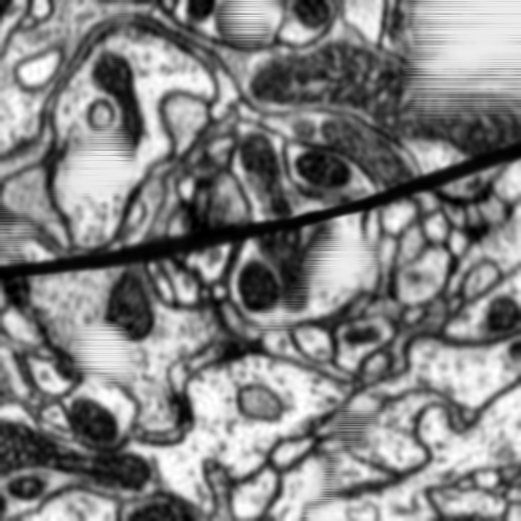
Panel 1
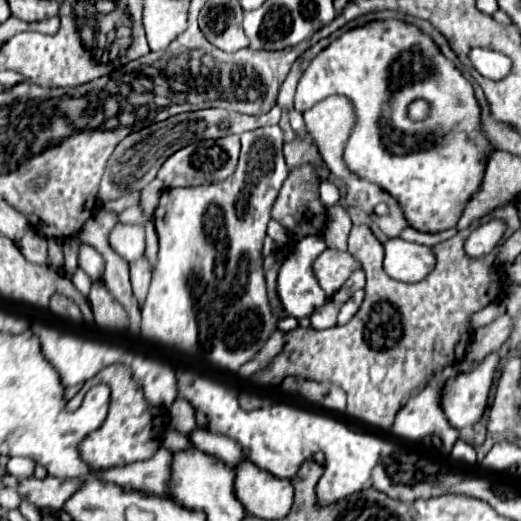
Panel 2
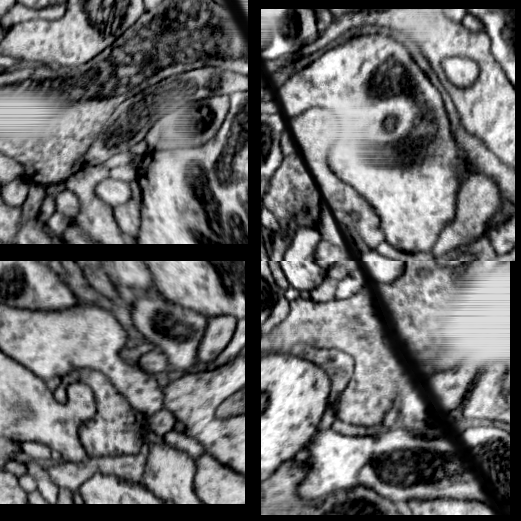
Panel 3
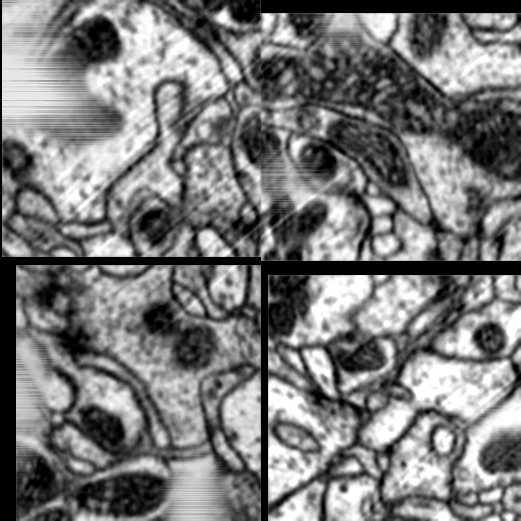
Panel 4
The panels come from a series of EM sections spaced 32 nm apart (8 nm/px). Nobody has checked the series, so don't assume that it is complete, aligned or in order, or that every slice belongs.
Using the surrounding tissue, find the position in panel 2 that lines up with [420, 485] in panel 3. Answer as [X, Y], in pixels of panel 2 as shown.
[426, 486]

